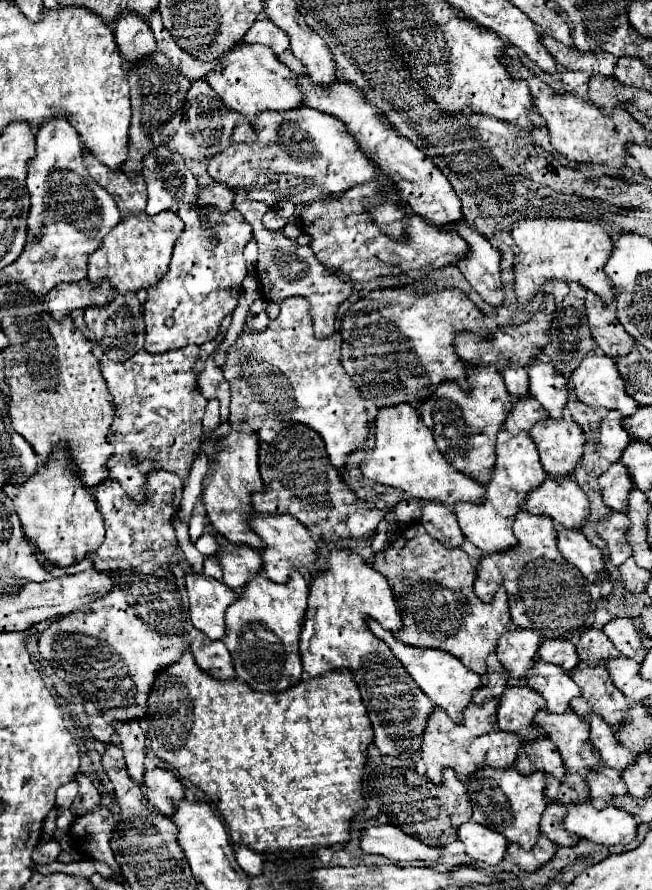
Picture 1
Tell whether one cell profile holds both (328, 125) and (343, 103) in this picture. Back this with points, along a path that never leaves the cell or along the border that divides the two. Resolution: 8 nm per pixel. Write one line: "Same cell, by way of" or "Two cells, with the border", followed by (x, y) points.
Two cells, with the border (308, 107), (334, 115), (345, 123), (347, 131), (351, 134), (351, 137), (354, 137)

